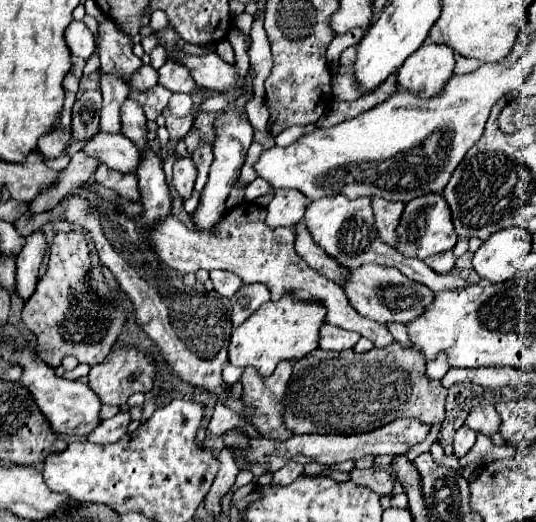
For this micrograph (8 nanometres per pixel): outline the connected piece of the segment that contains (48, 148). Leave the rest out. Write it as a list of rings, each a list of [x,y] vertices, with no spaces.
[[[67,92],[65,94],[65,106],[63,112],[57,120],[57,126],[47,132],[45,136],[39,138],[39,150],[47,156],[47,158],[57,158],[63,154],[63,150],[69,144],[69,136],[71,136],[71,128],[69,128],[69,116],[71,116],[71,104],[75,102],[75,94]]]

